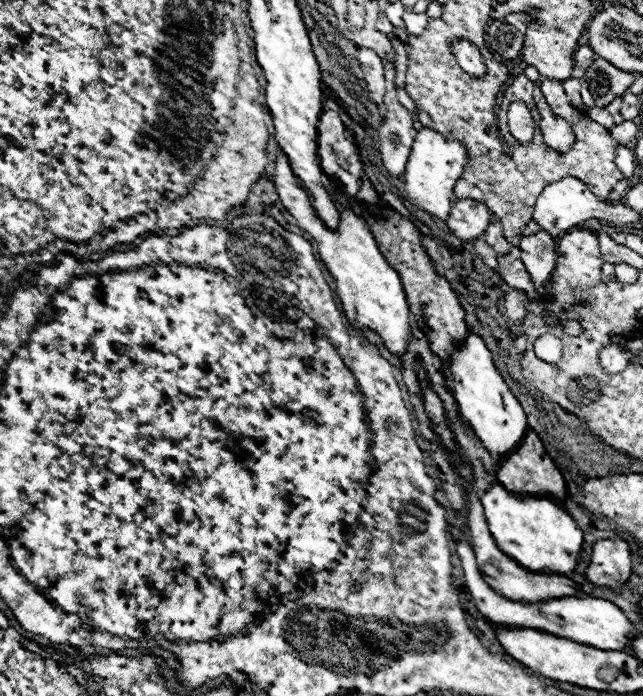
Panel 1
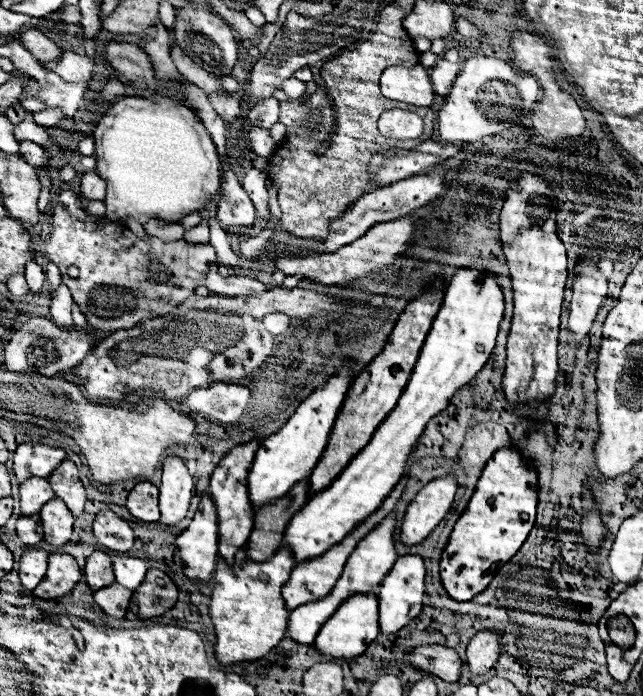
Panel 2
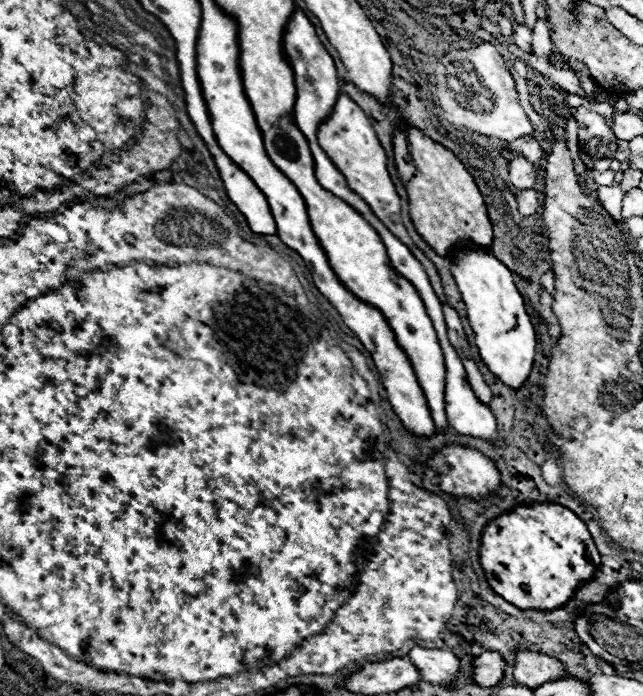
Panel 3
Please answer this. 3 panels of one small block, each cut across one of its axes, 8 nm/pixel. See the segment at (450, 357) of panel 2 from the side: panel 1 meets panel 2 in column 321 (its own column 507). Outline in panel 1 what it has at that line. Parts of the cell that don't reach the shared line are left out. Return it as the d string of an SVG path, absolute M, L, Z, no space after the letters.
M494 484L482 498L488 530L498 548L530 572L570 576L584 546L584 532L554 498L522 498Z

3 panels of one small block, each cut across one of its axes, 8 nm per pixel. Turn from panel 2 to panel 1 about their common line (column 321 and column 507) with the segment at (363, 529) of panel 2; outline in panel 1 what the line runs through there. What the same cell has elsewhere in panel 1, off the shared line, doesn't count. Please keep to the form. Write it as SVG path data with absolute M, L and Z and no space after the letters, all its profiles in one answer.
M472 494L470 500L468 500L468 528L470 528L470 536L472 536L472 548L474 548L474 554L476 554L476 564L482 572L484 580L488 582L488 586L492 586L500 596L504 596L508 600L516 600L516 602L526 602L526 604L548 602L548 600L564 598L564 596L580 596L580 598L584 596L584 592L580 592L576 588L576 582L572 582L570 578L524 572L524 568L520 568L510 556L506 556L496 546L494 538L490 536L490 530L486 528L484 510L482 510L482 504L480 504L476 494Z

